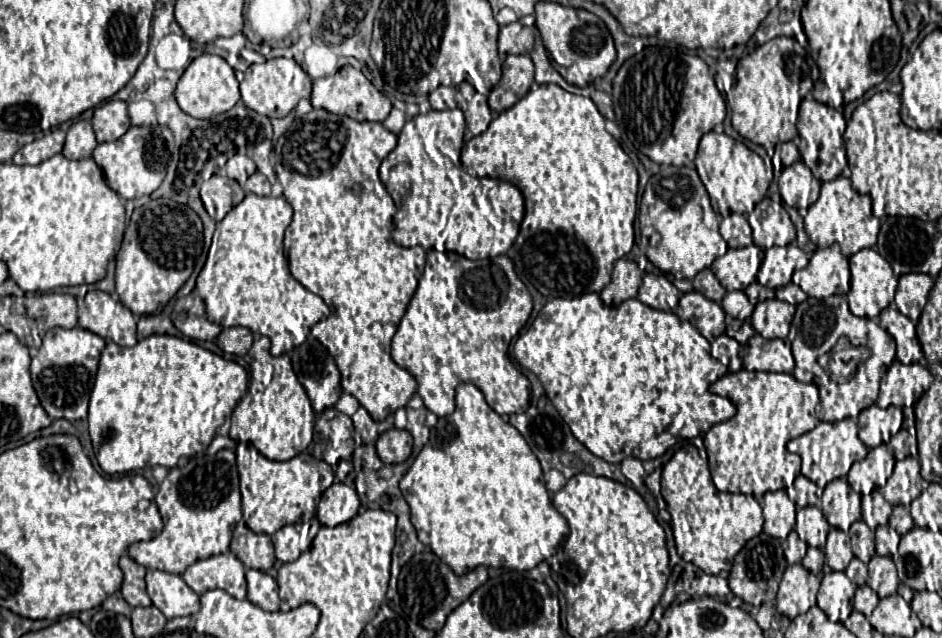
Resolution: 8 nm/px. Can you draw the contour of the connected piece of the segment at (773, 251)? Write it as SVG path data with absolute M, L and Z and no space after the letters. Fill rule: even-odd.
M789 244L784 247L773 246L764 252L764 259L757 274L757 281L761 282L767 288L777 288L791 282L790 273L801 266L807 266L809 259L807 254L798 248L795 244ZM759 273L761 275L759 276ZM786 273L785 280L775 280L775 274ZM767 280L771 280L768 282Z

